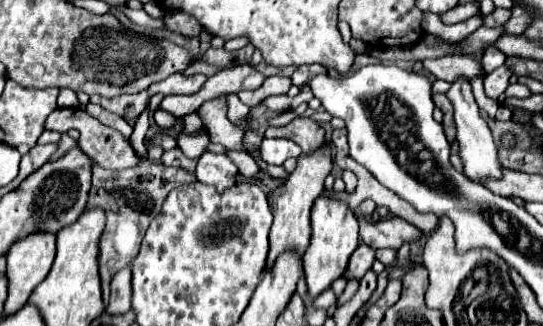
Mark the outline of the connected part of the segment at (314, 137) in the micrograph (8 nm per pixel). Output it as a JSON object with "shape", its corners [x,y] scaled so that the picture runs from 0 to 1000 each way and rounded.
{"shape":[[[545,359],[523,390],[494,390],[490,420],[523,420],[556,451],[560,469],[600,451],[600,402],[567,359]]]}

